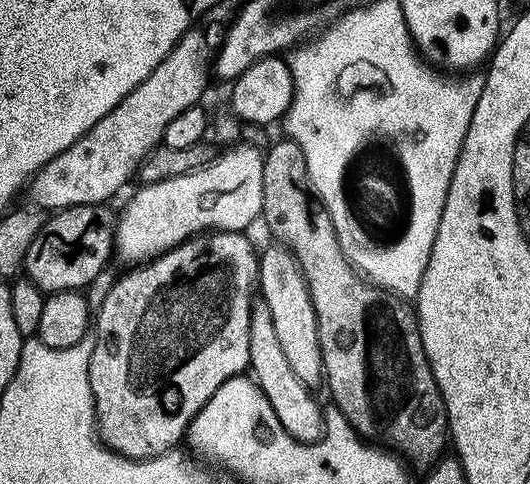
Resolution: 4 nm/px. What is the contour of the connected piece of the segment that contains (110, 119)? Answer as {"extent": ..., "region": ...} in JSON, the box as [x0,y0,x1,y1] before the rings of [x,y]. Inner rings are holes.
{"extent":[27,29,214,211],"region":[[[190,29],[170,49],[170,53],[129,95],[98,125],[91,127],[70,149],[58,153],[37,175],[32,176],[27,188],[31,203],[39,210],[57,211],[78,204],[105,204],[116,190],[139,172],[144,158],[164,142],[166,125],[178,113],[197,106],[210,79],[210,60],[214,47],[197,29]]]}

